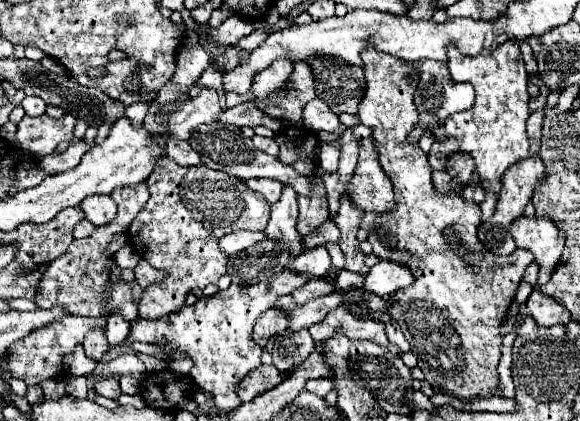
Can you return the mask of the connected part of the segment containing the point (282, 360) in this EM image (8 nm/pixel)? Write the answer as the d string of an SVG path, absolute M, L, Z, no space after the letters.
M307 329L285 331L271 337L265 349L267 353L271 353L273 365L279 371L291 371L315 351L315 341Z

